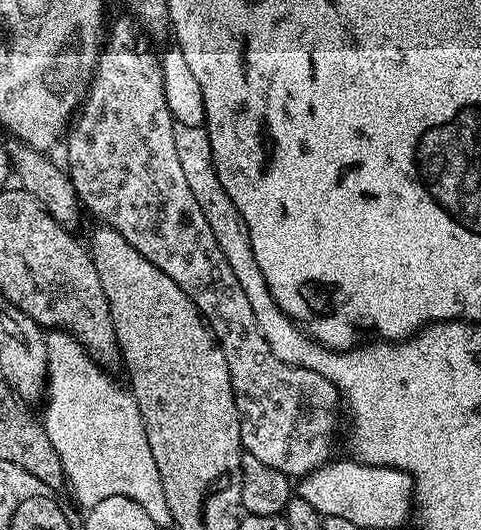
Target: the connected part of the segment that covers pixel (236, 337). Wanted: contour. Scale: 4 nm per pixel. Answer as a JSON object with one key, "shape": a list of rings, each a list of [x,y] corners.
{"shape":[[[126,18],[117,20],[112,27],[110,24],[106,32],[91,86],[77,118],[65,135],[65,170],[71,176],[80,204],[86,210],[88,207],[99,218],[100,224],[121,233],[121,237],[125,237],[141,257],[153,261],[161,273],[169,273],[169,277],[185,289],[189,301],[197,305],[204,323],[211,328],[211,334],[225,353],[225,361],[229,361],[229,377],[233,381],[244,452],[272,469],[281,469],[281,473],[288,477],[304,477],[332,458],[331,446],[335,443],[339,407],[341,411],[340,393],[332,383],[325,381],[325,377],[321,377],[321,373],[289,365],[269,349],[269,341],[265,341],[257,325],[257,317],[253,317],[245,289],[241,289],[229,261],[225,261],[225,253],[221,253],[221,245],[217,245],[217,237],[213,237],[213,229],[209,229],[209,221],[205,221],[201,205],[197,205],[185,182],[185,172],[173,145],[177,124],[165,101],[163,66],[158,56],[147,48],[148,40],[141,34],[134,18]]]}

